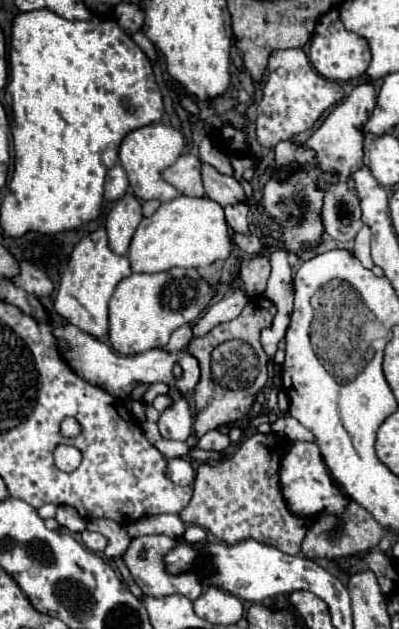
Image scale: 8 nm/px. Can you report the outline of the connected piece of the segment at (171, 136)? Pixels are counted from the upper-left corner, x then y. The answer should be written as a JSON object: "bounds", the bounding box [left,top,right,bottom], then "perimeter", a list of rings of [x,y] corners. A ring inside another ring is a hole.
{"bounds":[119,124,185,202],"perimeter":[[[149,124],[139,130],[129,132],[123,138],[121,148],[119,148],[119,164],[125,168],[133,194],[141,202],[147,202],[147,200],[165,202],[165,200],[173,200],[179,196],[179,190],[173,188],[169,182],[165,182],[161,172],[177,162],[183,148],[185,148],[185,140],[183,140],[181,132],[175,130],[173,126],[165,126],[165,124]]]}

